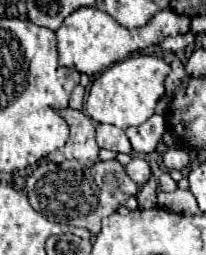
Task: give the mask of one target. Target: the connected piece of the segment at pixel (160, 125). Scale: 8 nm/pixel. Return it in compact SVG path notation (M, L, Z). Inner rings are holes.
M153 114L147 122L143 122L139 126L131 126L125 132L127 132L127 138L131 140L131 146L135 152L149 154L155 150L157 142L165 134L165 116Z

